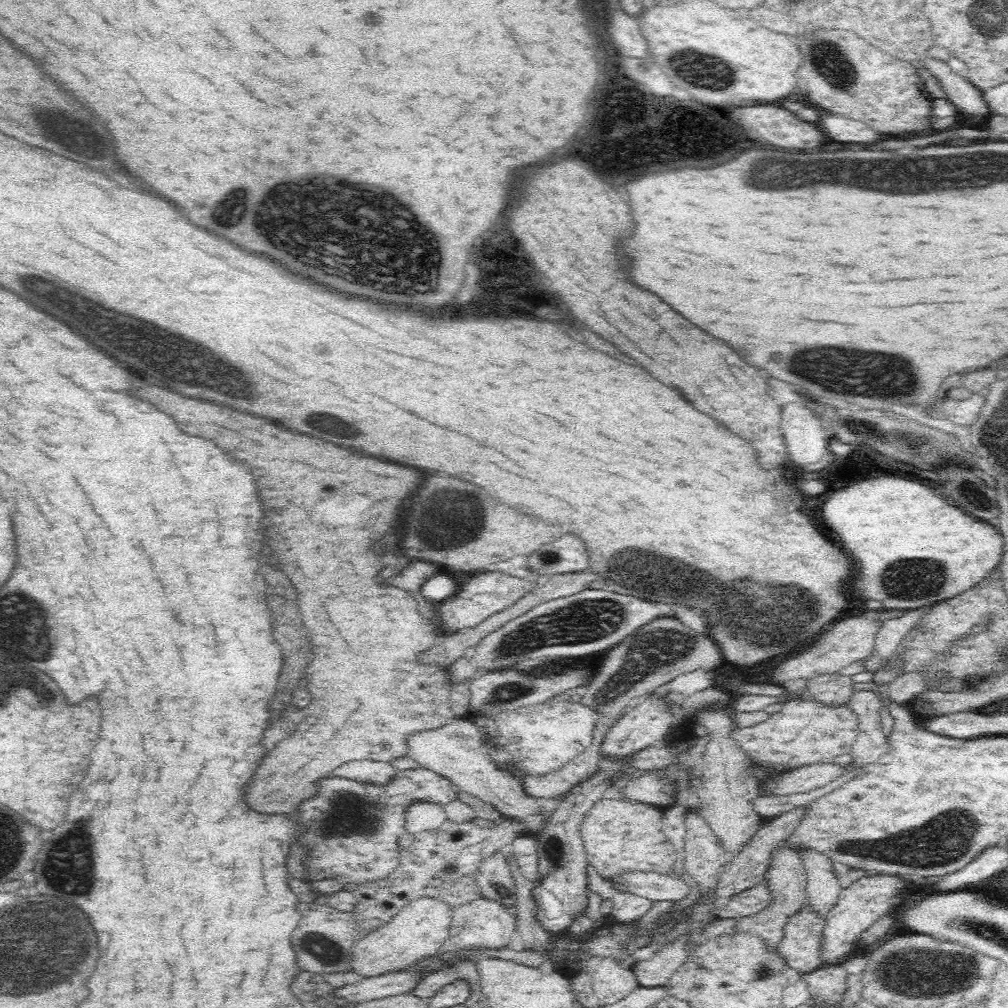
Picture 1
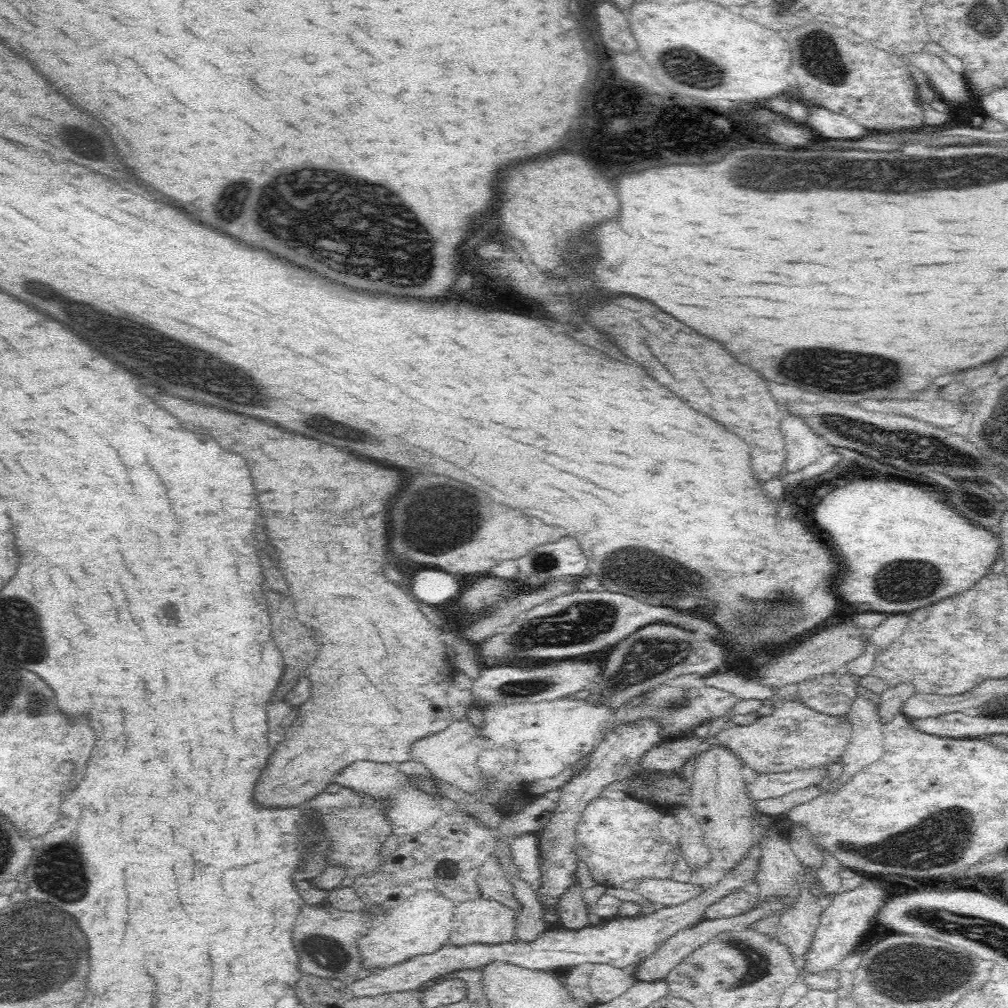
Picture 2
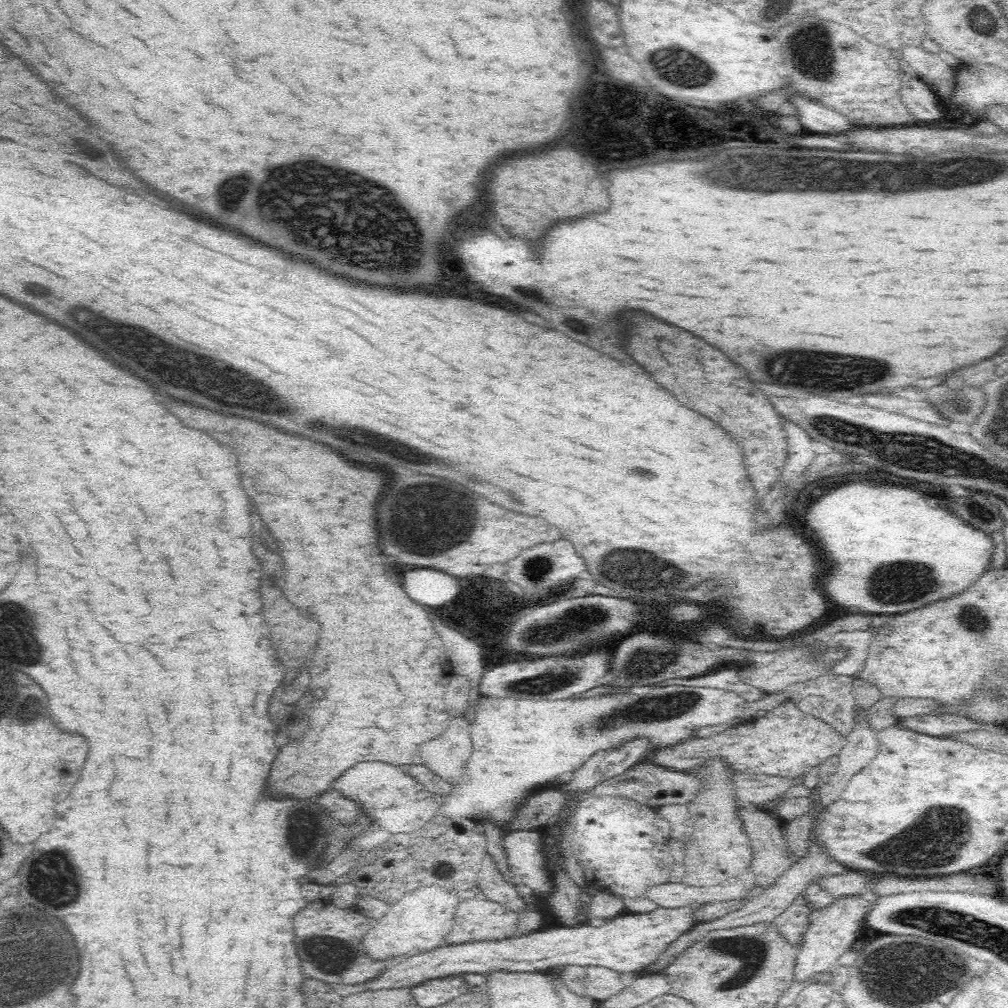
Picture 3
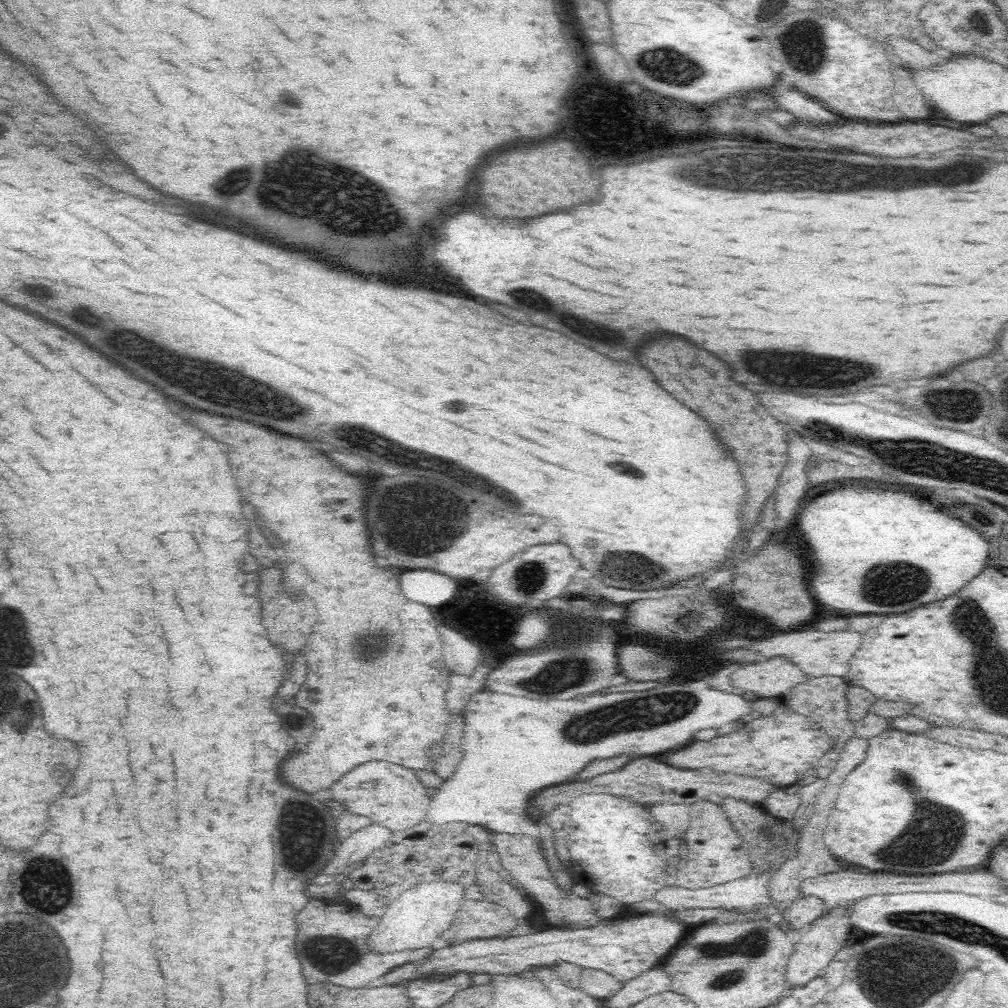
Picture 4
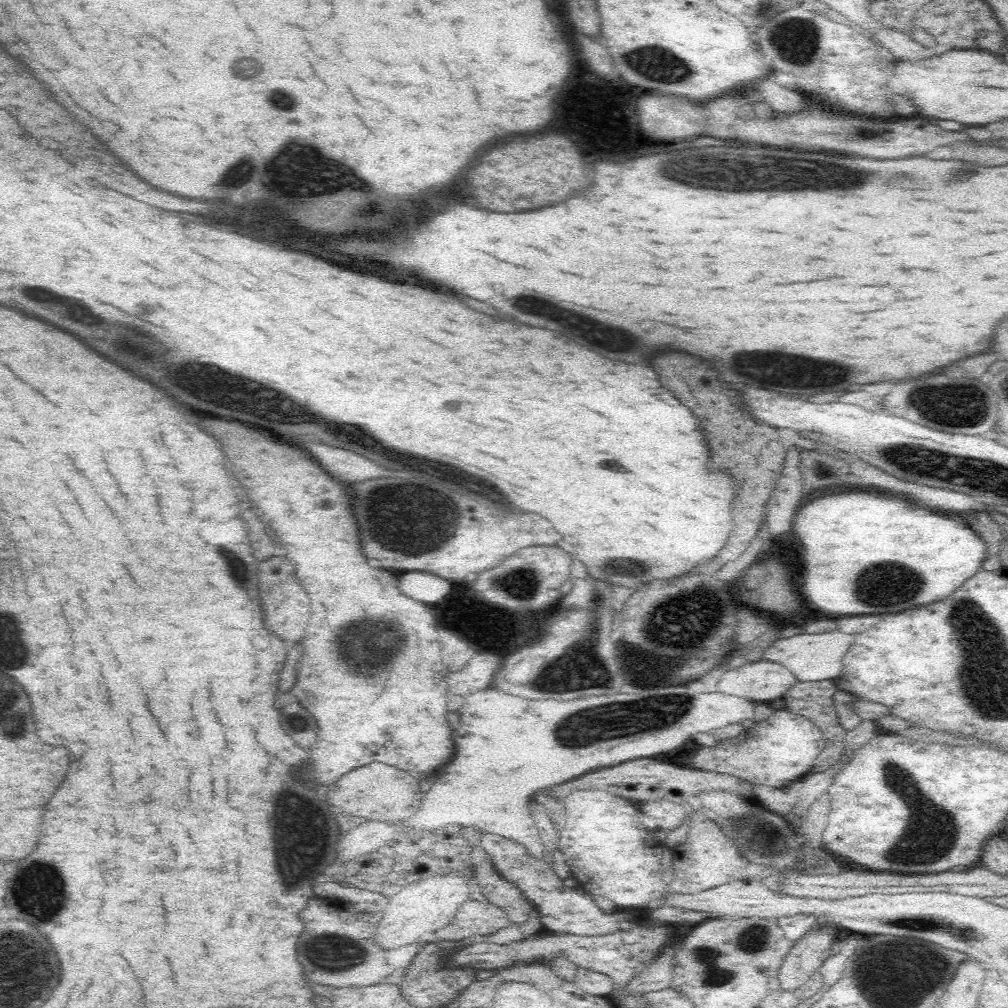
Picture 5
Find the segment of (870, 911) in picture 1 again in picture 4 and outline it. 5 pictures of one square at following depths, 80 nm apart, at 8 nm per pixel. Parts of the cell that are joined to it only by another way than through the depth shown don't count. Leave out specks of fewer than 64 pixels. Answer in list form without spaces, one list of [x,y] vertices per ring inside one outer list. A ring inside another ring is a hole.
[[[834,910],[834,912],[822,915],[818,919],[814,919],[807,922],[801,922],[800,927],[795,934],[796,940],[793,947],[793,953],[789,954],[788,962],[785,963],[785,974],[783,976],[787,987],[800,987],[806,984],[810,980],[814,979],[819,973],[823,972],[835,972],[835,964],[833,957],[841,950],[843,946],[847,946],[850,942],[850,938],[853,934],[848,934],[848,928],[844,922],[847,918],[844,918],[843,910]]]

